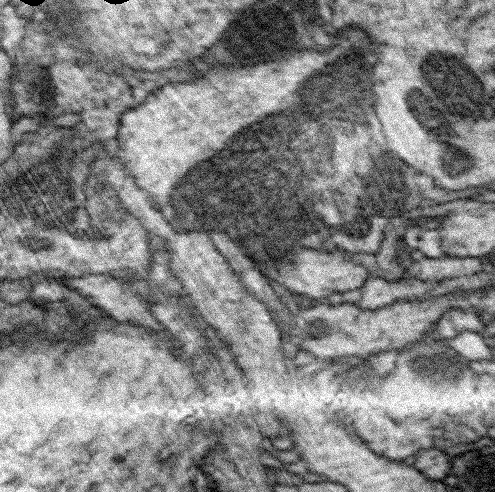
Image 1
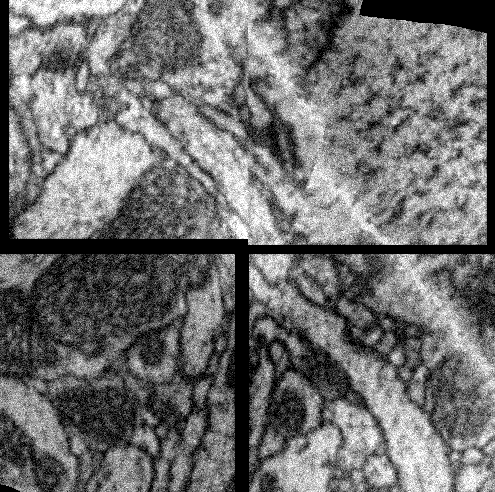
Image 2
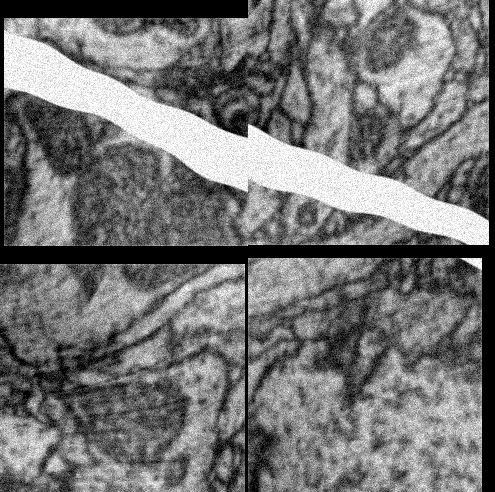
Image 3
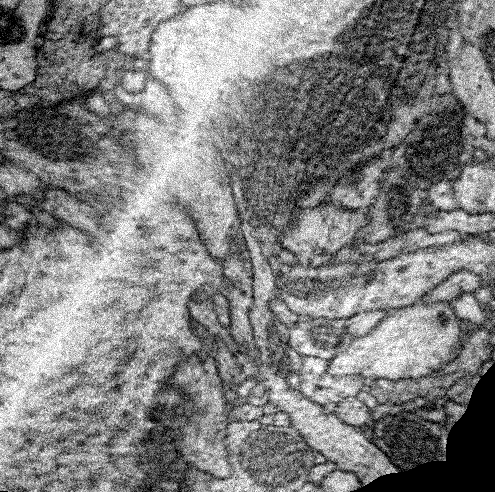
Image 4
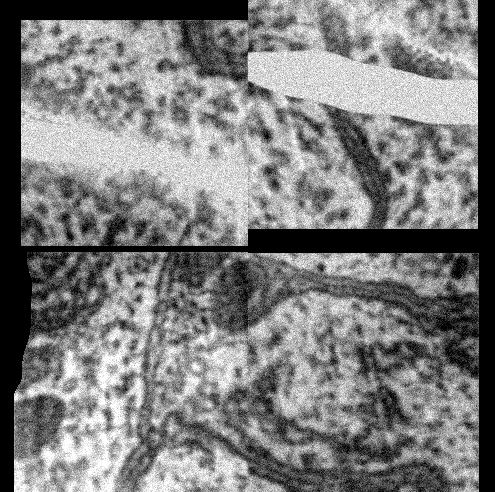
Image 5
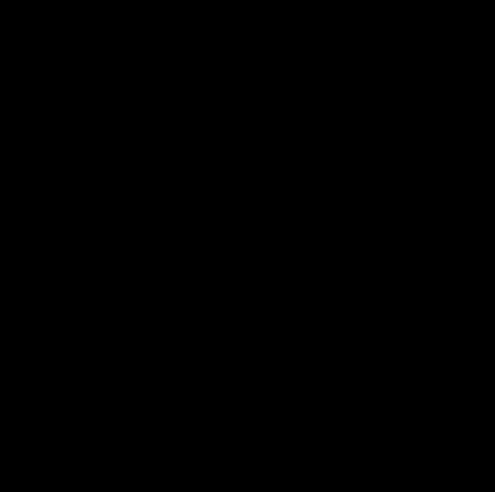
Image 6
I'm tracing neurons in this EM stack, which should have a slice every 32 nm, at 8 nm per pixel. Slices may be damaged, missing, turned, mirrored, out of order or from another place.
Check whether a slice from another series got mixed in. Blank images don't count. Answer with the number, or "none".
5

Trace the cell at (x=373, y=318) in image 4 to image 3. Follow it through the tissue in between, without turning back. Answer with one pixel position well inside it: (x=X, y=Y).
(x=366, y=97)

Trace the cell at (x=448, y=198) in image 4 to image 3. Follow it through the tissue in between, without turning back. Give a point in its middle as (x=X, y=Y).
(x=255, y=45)

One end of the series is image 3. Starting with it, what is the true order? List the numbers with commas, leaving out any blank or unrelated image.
3, 1, 2, 4

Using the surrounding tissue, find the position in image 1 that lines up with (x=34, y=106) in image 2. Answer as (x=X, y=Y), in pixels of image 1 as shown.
(x=88, y=65)

